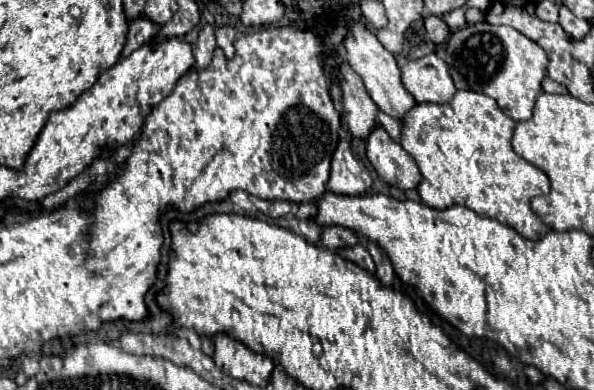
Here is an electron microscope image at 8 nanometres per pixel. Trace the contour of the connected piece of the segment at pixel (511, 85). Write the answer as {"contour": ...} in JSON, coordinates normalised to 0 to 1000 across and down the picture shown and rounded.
{"contour":[[[806,56],[763,82],[746,123],[746,149],[769,226],[810,231],[833,251],[840,277],[867,313],[880,313],[897,297],[897,272],[904,246],[914,236],[911,210],[924,169],[921,133],[904,108],[891,103],[867,72]]]}

